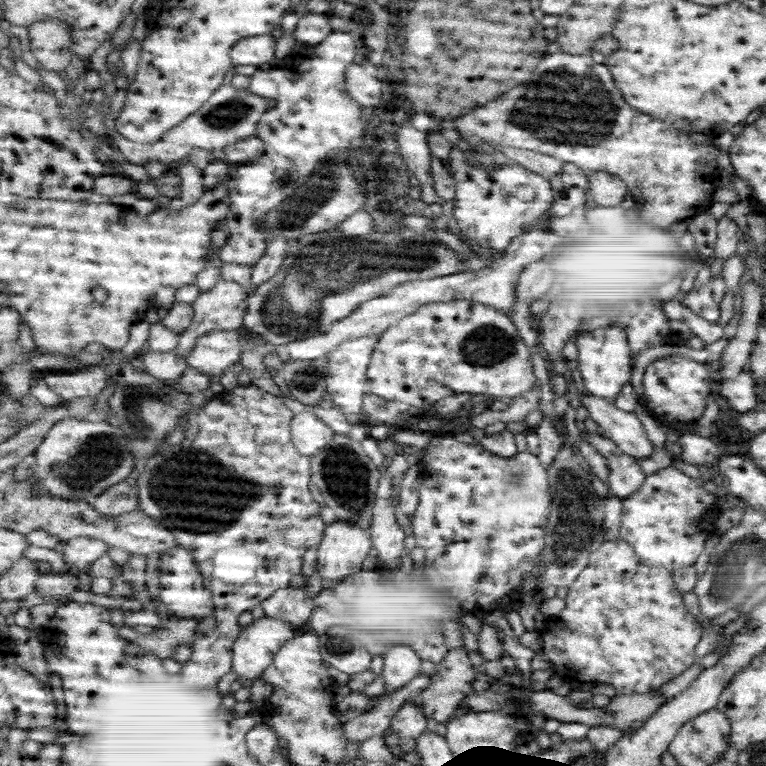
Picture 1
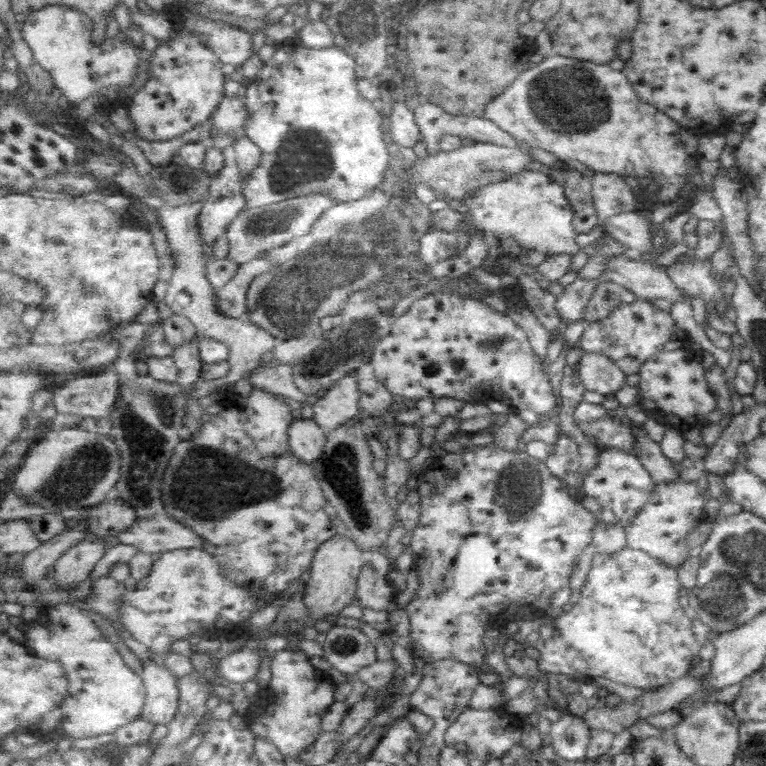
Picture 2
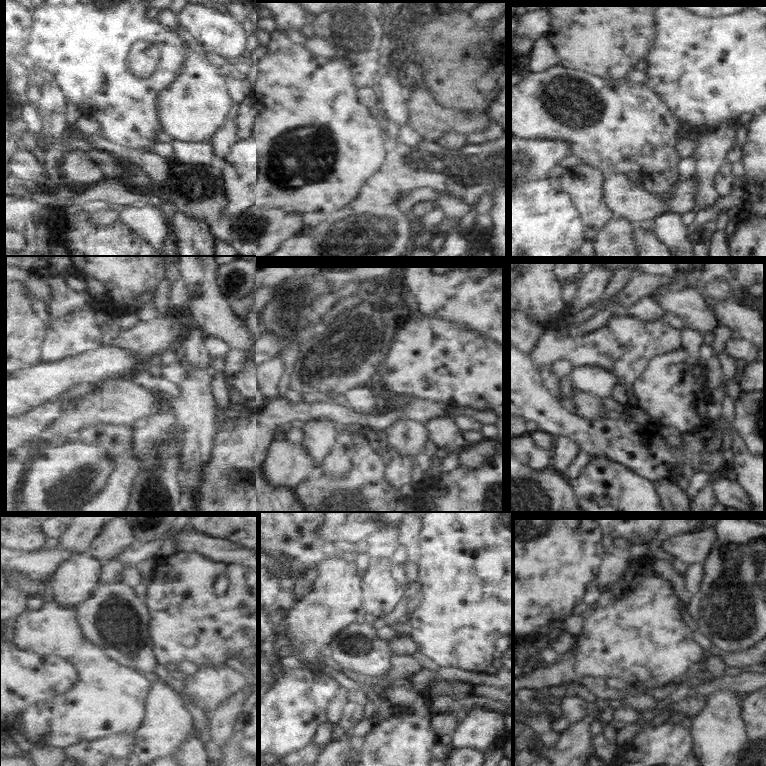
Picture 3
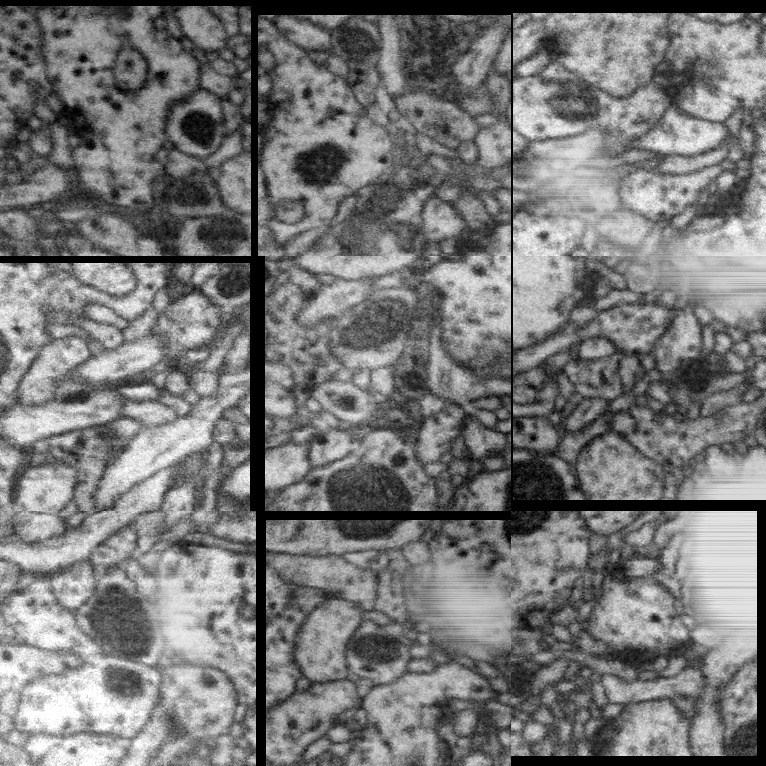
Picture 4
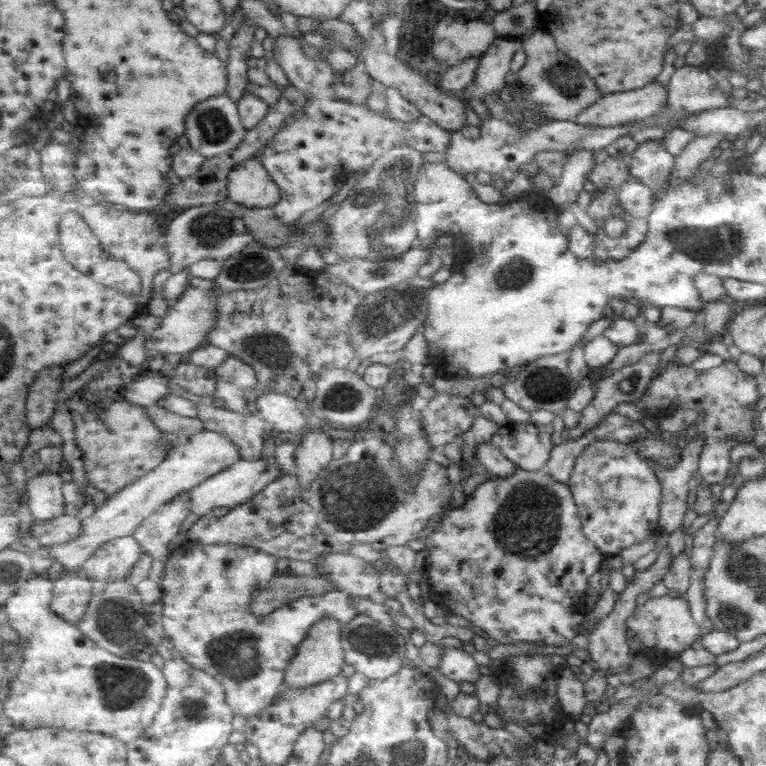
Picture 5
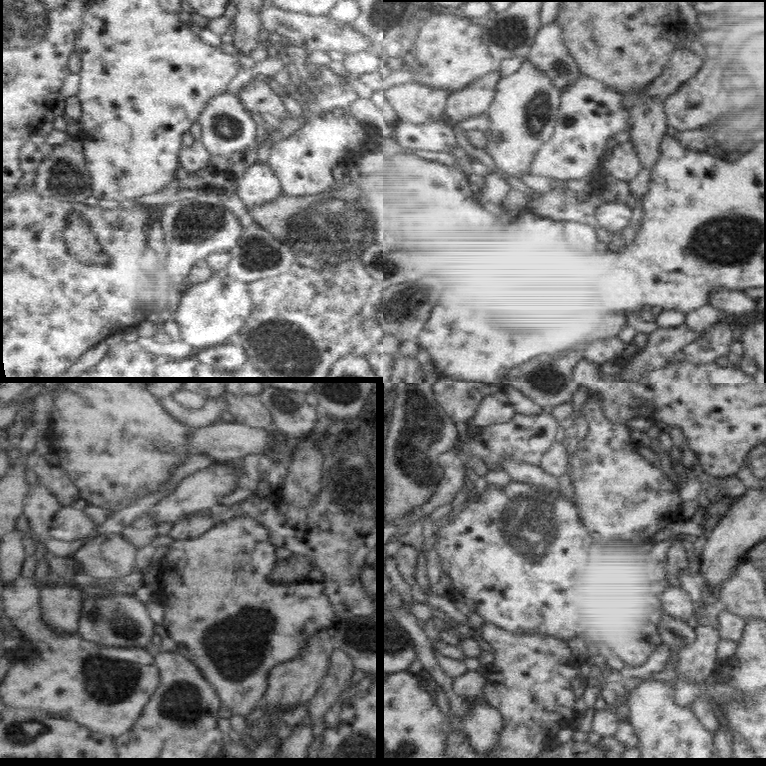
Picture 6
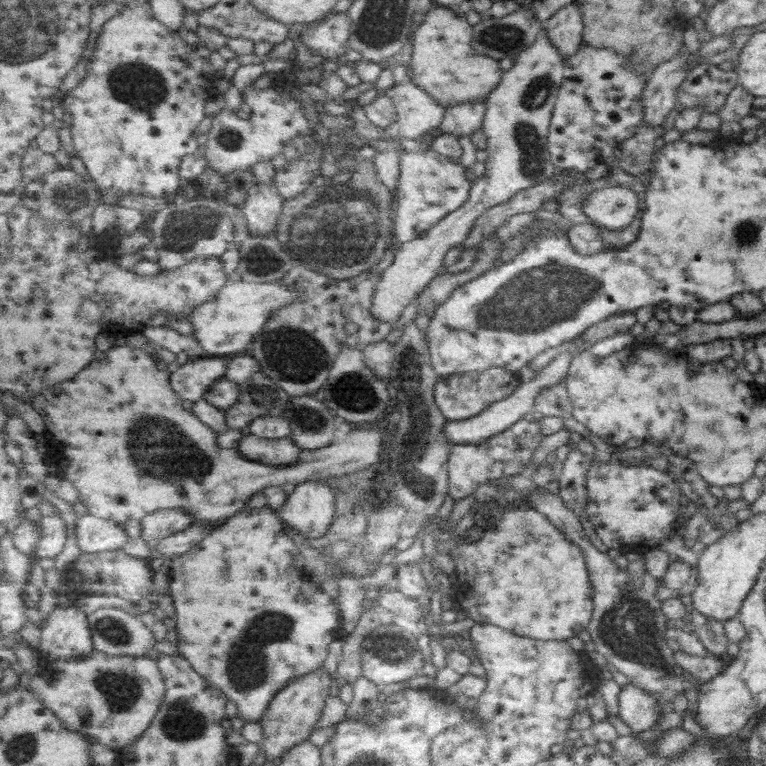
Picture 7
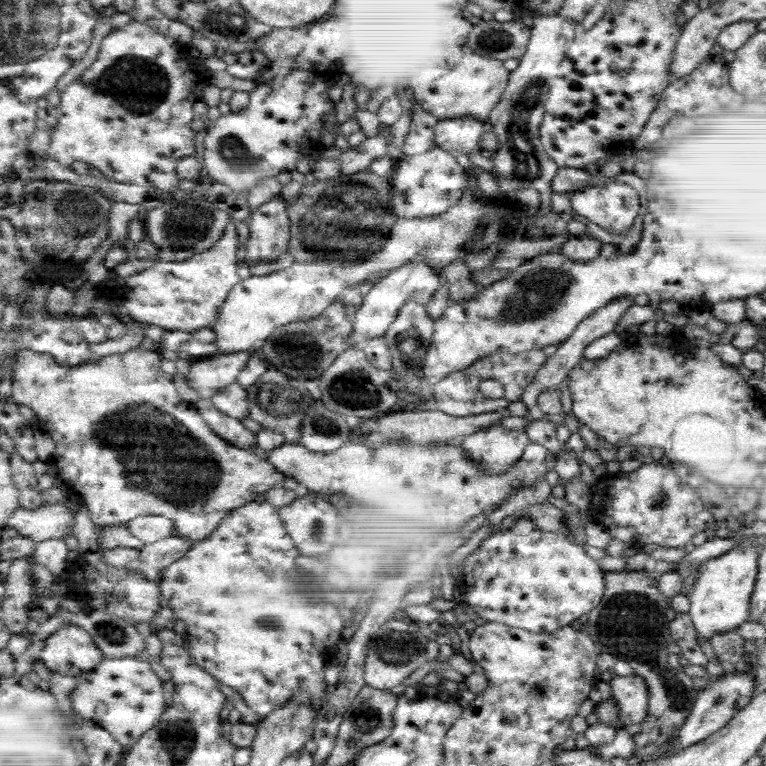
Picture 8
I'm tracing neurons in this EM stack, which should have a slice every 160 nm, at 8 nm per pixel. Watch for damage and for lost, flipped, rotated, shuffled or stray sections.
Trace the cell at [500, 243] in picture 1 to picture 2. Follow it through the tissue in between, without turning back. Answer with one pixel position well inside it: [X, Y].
[532, 207]

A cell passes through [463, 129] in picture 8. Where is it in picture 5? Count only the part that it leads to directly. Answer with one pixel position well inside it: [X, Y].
[498, 61]

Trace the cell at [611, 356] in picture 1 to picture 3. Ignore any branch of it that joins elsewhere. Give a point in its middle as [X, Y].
[597, 380]

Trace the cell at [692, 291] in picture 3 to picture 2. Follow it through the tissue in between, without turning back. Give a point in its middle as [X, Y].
[648, 282]

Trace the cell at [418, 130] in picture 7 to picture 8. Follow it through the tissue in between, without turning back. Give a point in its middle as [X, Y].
[373, 149]

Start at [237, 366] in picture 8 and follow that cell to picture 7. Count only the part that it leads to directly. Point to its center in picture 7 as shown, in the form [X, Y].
[191, 380]

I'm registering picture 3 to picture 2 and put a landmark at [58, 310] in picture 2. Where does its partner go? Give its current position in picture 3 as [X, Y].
[64, 311]

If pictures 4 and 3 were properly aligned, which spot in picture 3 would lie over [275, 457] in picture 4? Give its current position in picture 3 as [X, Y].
[256, 469]

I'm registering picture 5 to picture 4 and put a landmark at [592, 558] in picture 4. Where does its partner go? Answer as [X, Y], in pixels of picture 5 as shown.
[601, 569]

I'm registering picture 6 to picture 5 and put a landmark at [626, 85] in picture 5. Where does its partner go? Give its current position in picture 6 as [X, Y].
[624, 87]

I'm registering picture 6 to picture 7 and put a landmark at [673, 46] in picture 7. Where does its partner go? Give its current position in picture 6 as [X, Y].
[671, 48]

